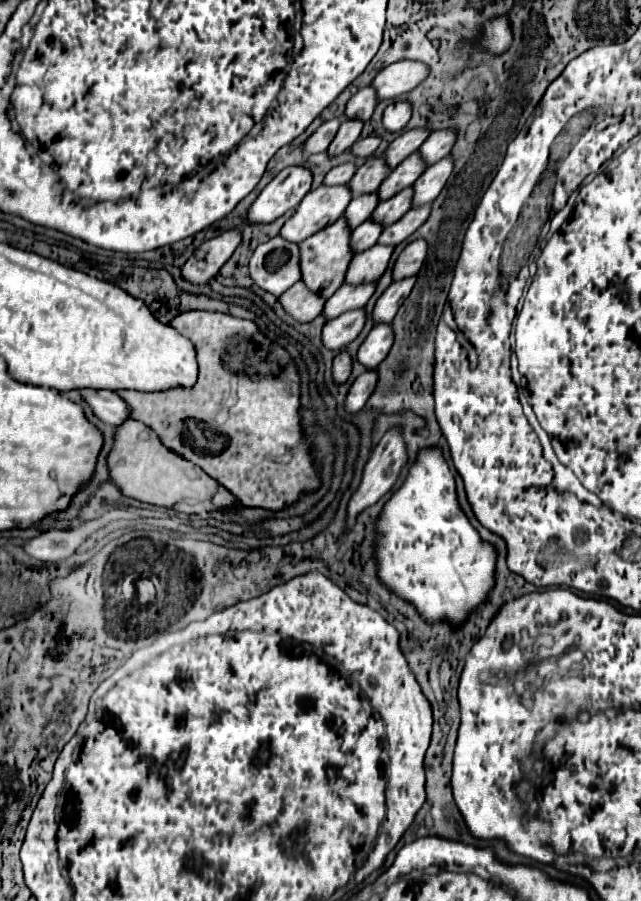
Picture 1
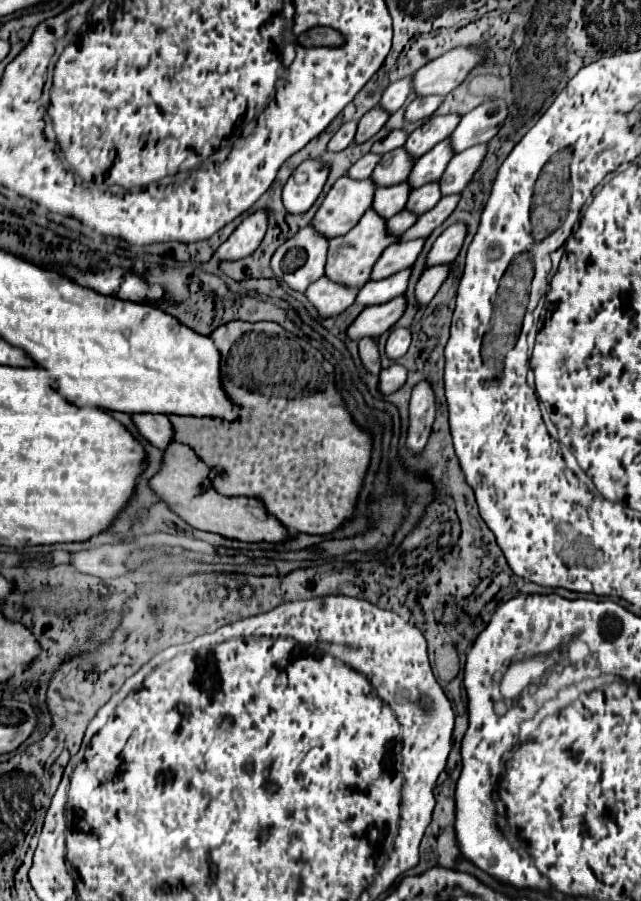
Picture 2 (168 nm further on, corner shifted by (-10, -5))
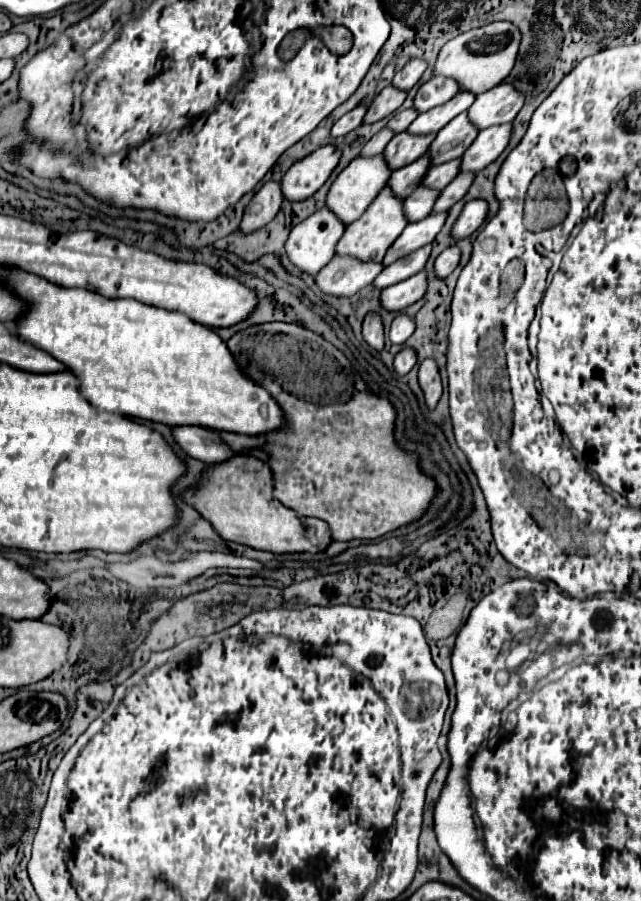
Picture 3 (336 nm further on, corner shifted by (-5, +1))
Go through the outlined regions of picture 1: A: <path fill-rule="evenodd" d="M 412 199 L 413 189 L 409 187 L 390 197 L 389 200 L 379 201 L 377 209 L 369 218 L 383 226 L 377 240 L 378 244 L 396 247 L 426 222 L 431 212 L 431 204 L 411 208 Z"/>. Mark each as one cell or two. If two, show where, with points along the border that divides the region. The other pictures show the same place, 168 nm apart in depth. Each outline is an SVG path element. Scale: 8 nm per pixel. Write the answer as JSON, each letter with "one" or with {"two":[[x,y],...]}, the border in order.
{"A":{"two":[[411,209],[390,225],[383,227]]}}

